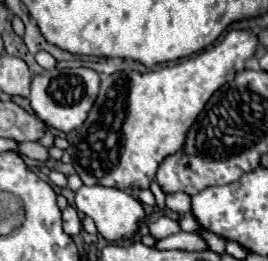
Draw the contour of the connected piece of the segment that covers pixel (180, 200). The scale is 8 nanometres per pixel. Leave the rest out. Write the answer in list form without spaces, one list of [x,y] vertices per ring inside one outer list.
[[[174,192],[166,196],[166,206],[178,214],[190,212],[190,196],[184,192]]]

